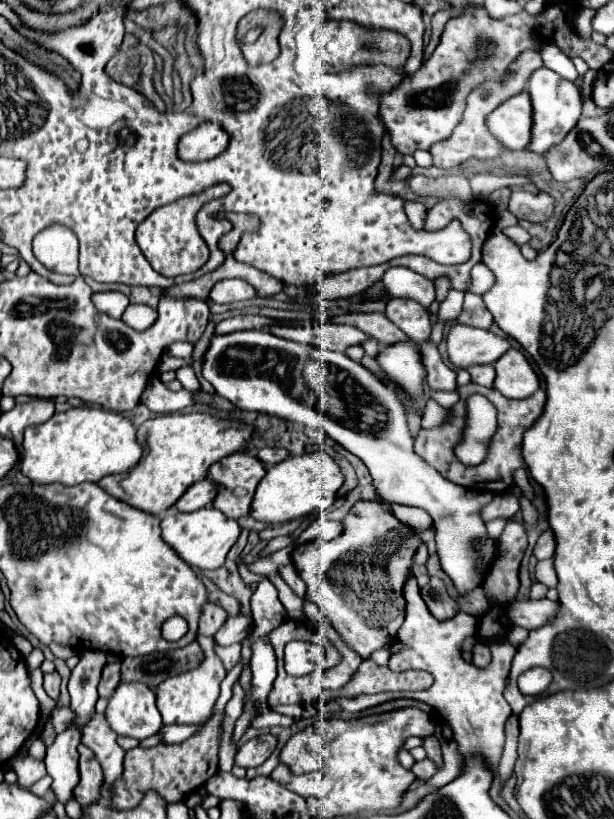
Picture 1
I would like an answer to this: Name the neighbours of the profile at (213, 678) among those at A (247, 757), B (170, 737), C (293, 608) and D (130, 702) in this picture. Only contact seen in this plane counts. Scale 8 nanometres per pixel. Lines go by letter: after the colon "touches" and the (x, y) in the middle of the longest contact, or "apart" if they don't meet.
A: apart
B: touches (182, 723)
C: apart
D: touches (158, 708)

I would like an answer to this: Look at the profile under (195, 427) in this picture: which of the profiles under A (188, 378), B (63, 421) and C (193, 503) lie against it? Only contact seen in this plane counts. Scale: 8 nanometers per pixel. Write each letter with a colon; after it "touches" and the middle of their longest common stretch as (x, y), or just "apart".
A: apart
B: touches (118, 473)
C: touches (187, 489)

